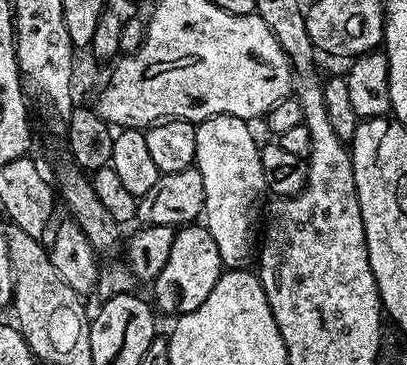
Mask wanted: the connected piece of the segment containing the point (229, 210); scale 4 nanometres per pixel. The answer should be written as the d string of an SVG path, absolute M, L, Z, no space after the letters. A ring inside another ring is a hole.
M214 115L196 125L194 167L202 175L202 187L206 187L202 224L210 231L210 239L218 243L220 264L225 270L249 268L258 249L252 236L258 233L268 184L262 171L261 146L256 145L252 128L234 115Z

